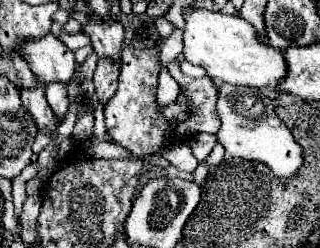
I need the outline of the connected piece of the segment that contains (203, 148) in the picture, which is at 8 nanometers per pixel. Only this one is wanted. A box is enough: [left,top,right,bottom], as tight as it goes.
[190,133,216,163]

